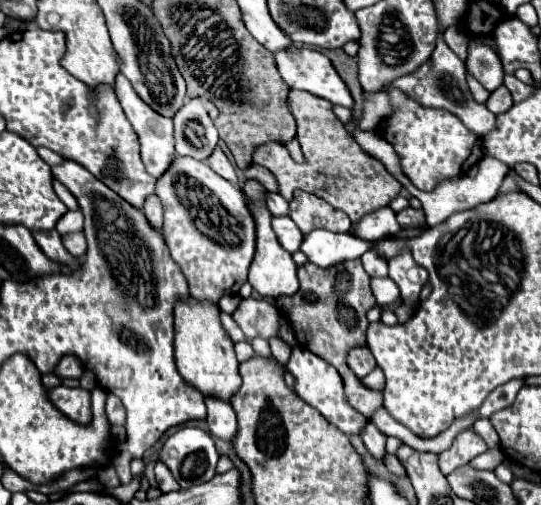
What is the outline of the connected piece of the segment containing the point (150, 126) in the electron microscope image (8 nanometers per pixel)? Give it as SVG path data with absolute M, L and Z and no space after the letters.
M117 75L117 83L115 83L115 93L117 99L129 119L129 123L133 125L137 137L139 137L139 145L141 145L141 159L143 165L147 169L149 175L153 175L155 179L159 179L175 161L175 139L173 139L173 121L165 119L163 115L157 115L157 111L153 111L151 107L145 107L145 103L141 103L141 99L137 99L131 83L125 79L125 75Z

